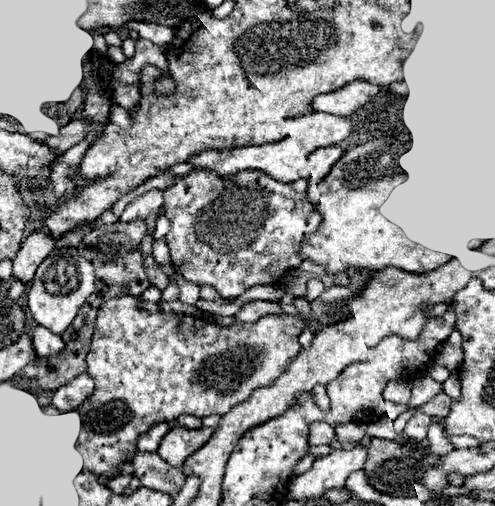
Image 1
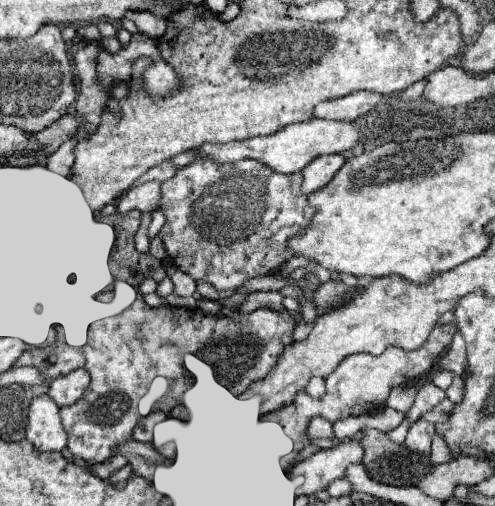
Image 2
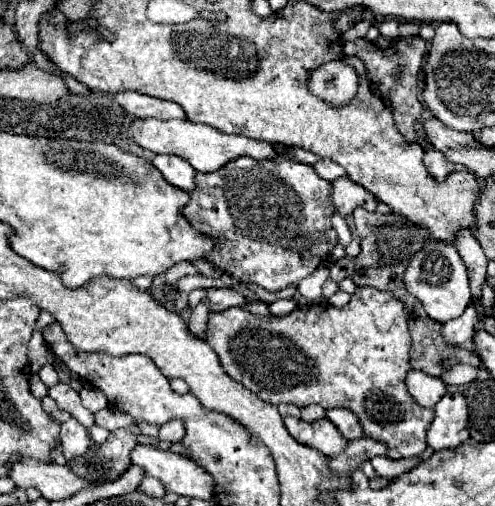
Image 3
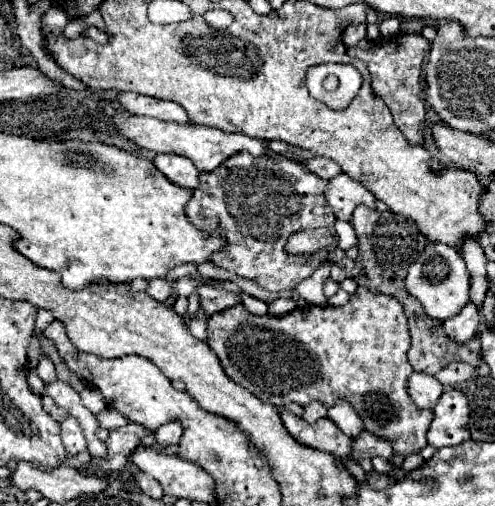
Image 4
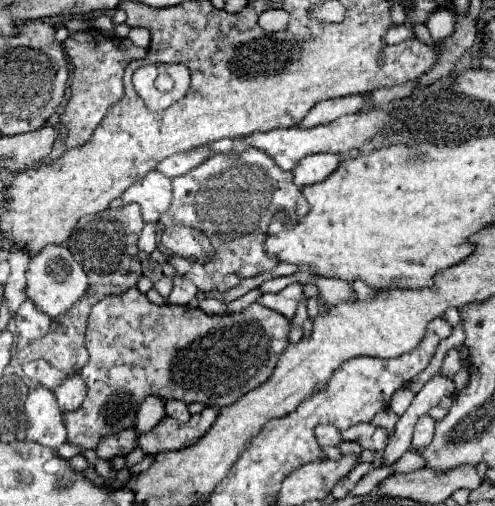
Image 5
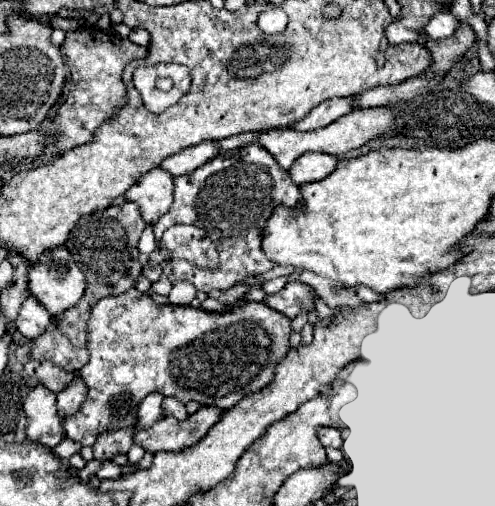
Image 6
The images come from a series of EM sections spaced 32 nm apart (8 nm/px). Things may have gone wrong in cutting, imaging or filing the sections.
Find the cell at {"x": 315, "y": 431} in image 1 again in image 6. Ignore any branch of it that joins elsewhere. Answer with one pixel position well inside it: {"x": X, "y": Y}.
{"x": 331, "y": 438}

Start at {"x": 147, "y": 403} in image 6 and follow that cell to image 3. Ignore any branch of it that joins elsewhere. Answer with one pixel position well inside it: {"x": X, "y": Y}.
{"x": 344, "y": 419}

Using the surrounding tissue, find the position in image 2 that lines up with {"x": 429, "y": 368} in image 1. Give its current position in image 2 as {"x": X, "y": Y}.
{"x": 433, "y": 376}

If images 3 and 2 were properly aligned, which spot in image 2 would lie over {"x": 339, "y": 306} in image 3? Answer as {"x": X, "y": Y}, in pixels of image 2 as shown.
{"x": 155, "y": 306}

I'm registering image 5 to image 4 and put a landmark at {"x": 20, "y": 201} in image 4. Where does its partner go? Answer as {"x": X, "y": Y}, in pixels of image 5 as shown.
{"x": 474, "y": 201}

